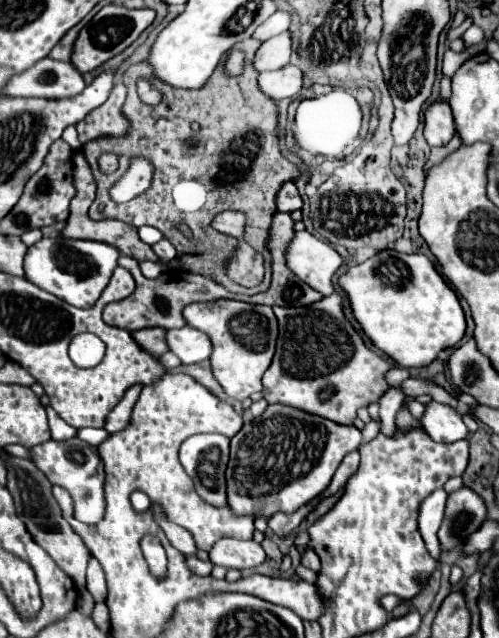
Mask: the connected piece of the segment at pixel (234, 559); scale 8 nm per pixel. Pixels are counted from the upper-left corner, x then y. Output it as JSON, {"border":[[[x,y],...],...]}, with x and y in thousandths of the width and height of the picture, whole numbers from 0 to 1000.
{"border":[[[449,842],[421,861],[421,879],[453,892],[505,892],[525,886],[533,876],[529,861],[513,848],[481,848]]]}

